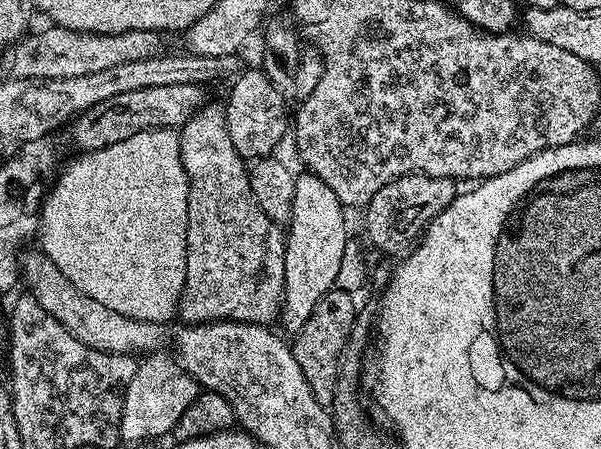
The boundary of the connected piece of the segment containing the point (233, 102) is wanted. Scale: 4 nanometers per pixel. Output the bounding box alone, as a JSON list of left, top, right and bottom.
[224,69,288,160]

